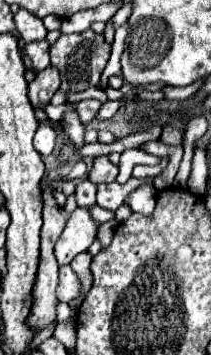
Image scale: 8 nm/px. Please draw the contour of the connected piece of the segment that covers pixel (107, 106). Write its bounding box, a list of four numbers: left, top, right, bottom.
[96,93,133,120]

